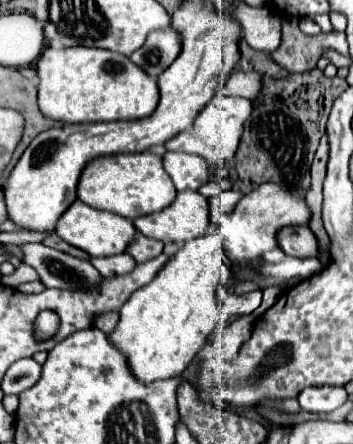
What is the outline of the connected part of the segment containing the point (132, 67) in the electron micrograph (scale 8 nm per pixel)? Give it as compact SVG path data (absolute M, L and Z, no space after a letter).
M47 47L37 61L39 75L39 107L41 111L63 123L95 123L141 119L155 111L159 103L159 87L129 57L97 49L97 47Z

